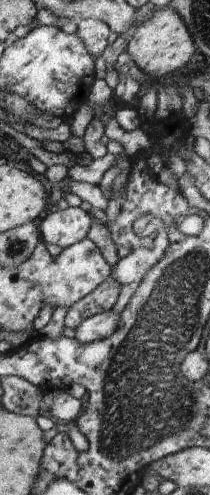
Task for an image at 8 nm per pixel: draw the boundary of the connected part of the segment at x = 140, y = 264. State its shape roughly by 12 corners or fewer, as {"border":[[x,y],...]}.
{"border":[[167,235],[120,259],[112,276],[122,286],[142,279],[163,259]]}

